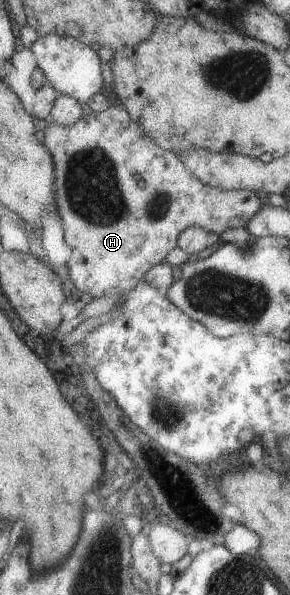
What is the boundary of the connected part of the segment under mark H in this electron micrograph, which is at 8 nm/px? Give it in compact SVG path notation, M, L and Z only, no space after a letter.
M123 104L110 106L108 110L102 112L91 111L88 116L84 116L72 126L59 125L56 122L48 122L44 126L43 143L55 160L55 174L57 175L55 178L55 193L58 197L58 214L61 217L63 228L66 228L64 230L64 240L74 250L74 254L70 258L70 274L72 274L74 284L82 292L88 292L92 296L114 296L114 294L120 295L132 290L140 281L145 280L145 276L152 267L165 262L168 252L172 252L176 246L179 246L180 235L188 227L202 227L213 233L221 233L228 228L246 228L248 220L262 208L262 205L265 205L266 201L258 198L256 191L248 189L224 190L204 184L199 178L195 178L180 156L170 150L162 149L145 135L142 136L139 122L131 116L131 112Z

